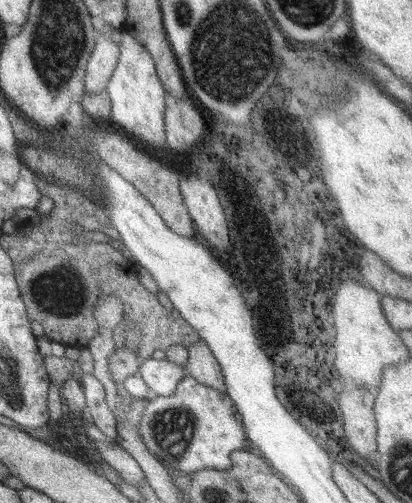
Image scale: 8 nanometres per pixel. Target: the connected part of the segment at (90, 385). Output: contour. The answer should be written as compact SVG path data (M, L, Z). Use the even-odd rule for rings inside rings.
M84 373L80 385L87 405L85 415L88 419L93 419L91 424L99 428L107 438L115 440L118 435L116 417L107 404L103 384L93 374Z

